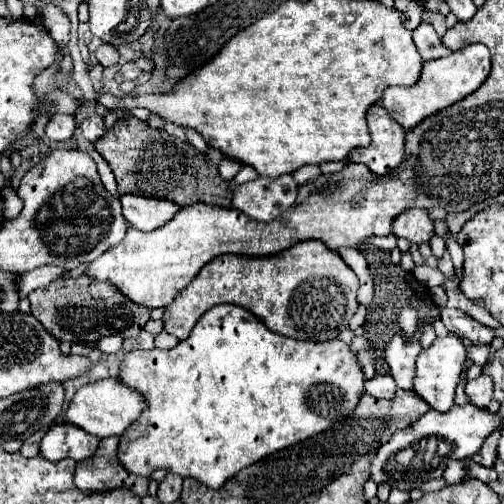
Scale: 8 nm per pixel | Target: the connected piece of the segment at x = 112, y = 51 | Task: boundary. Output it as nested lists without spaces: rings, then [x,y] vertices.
[[[102,44],[98,50],[96,50],[96,60],[104,66],[104,68],[110,68],[110,66],[116,66],[118,64],[118,50],[110,44]]]

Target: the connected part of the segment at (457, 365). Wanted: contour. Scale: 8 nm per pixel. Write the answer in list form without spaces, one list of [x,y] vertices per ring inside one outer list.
[[[448,334],[444,338],[436,338],[428,348],[422,348],[416,360],[416,378],[414,378],[414,390],[430,402],[430,406],[438,412],[446,412],[454,406],[456,396],[456,384],[460,382],[462,372],[472,364],[466,354],[466,346],[462,344],[460,336]]]

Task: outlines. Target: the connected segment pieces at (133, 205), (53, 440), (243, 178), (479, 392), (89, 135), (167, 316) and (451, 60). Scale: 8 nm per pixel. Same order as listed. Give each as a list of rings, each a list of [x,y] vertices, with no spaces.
[[[134,194],[122,196],[120,202],[122,202],[124,218],[132,226],[136,226],[138,230],[144,230],[144,232],[150,232],[150,230],[164,226],[180,210],[180,206],[172,200],[144,198],[144,196],[134,196]]]
[[[52,424],[40,442],[40,454],[48,460],[86,460],[98,450],[100,438],[86,434],[74,424]]]
[[[242,166],[242,170],[238,172],[238,176],[236,176],[236,180],[232,180],[232,188],[236,188],[238,184],[242,184],[242,182],[248,182],[248,180],[256,180],[260,174],[256,172],[256,168],[252,168],[252,166]]]
[[[480,374],[474,380],[466,380],[466,396],[470,398],[470,404],[484,408],[492,402],[492,378]]]
[[[90,116],[90,118],[84,118],[80,122],[80,130],[82,130],[82,136],[88,140],[88,142],[96,142],[102,134],[104,134],[104,120],[102,116]]]
[[[304,240],[280,256],[270,258],[246,258],[238,254],[216,256],[164,308],[162,322],[166,332],[184,340],[208,308],[216,304],[236,304],[250,310],[272,332],[294,340],[324,342],[336,338],[356,314],[356,290],[358,278],[338,252],[318,240]]]
[[[468,44],[466,48],[452,52],[450,56],[442,60],[424,62],[424,72],[412,88],[396,88],[396,86],[386,88],[382,96],[382,106],[400,126],[404,126],[406,130],[412,130],[426,116],[432,116],[434,112],[444,110],[446,106],[472,94],[488,78],[488,74],[490,74],[488,48],[484,44]]]

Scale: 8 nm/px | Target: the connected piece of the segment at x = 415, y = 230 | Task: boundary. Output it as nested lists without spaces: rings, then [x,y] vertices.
[[[412,208],[394,218],[394,236],[420,244],[420,242],[428,242],[432,234],[434,234],[434,226],[426,210]]]

